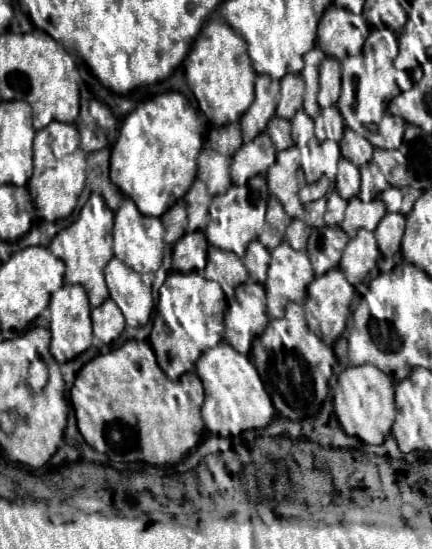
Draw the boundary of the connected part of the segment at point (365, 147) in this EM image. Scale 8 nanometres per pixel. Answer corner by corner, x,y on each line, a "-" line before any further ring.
345,130
345,136
343,140
339,142
339,148
341,148
341,154
343,158
351,160
355,166
363,166
367,162
371,162
371,156
373,156
373,146
369,144
369,140
365,140
363,136
355,134
353,130

